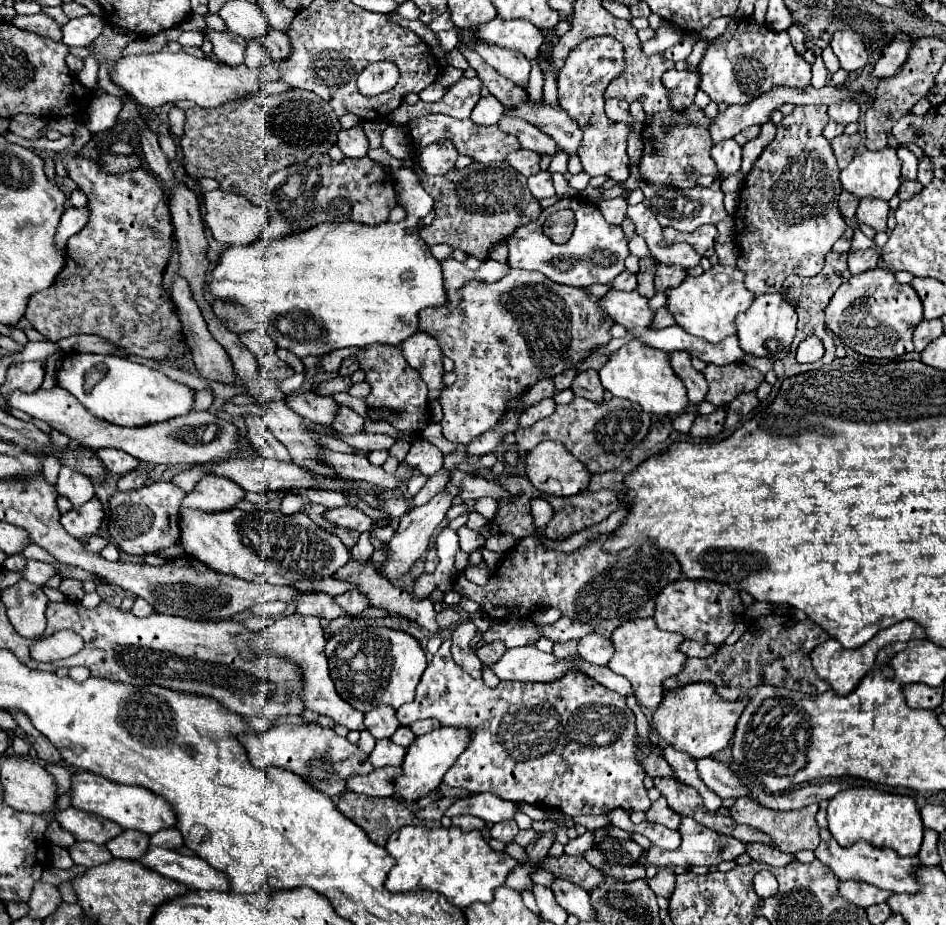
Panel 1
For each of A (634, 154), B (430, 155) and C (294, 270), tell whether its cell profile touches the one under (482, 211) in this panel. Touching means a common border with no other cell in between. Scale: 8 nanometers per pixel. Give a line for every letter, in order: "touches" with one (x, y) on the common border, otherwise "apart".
A: apart
B: touches (438, 175)
C: touches (428, 193)

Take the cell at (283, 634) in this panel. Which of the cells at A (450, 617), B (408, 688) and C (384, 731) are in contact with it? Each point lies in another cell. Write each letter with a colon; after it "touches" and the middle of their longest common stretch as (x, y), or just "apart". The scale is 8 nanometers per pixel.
A: apart
B: touches (334, 683)
C: touches (363, 722)

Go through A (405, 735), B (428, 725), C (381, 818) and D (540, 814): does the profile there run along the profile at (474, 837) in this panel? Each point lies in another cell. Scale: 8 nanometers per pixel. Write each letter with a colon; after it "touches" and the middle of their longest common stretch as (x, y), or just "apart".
A: apart
B: apart
C: touches (401, 828)
D: apart

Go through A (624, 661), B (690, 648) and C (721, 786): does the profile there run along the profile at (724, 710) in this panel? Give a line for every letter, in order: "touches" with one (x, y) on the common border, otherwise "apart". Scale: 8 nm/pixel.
A: touches (661, 701)
B: apart
C: touches (705, 756)

